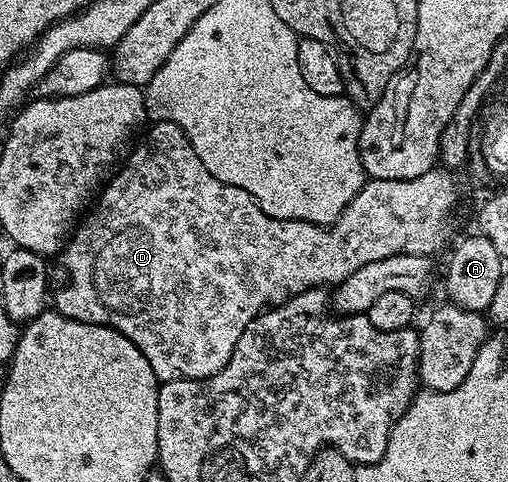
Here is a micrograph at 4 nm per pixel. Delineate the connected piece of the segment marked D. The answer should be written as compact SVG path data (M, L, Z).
M153 122L150 127L145 139L137 147L132 147L133 155L130 158L128 155L120 169L104 183L99 197L92 203L93 211L91 206L66 241L59 261L65 265L69 283L58 292L55 309L71 320L109 326L127 336L127 340L131 340L131 344L135 344L135 348L139 348L139 352L147 356L147 364L151 364L151 372L155 372L158 383L170 382L176 378L215 376L215 372L219 372L231 360L235 344L239 344L239 336L243 336L247 324L251 324L251 320L255 320L262 310L275 306L278 302L286 302L292 294L342 282L347 276L351 276L351 272L355 272L355 268L371 264L371 260L384 260L386 256L396 254L436 255L436 250L445 242L449 217L452 216L453 205L457 202L457 186L453 183L453 178L449 175L452 173L448 169L434 168L418 178L369 178L331 226L316 226L310 222L279 220L267 216L267 212L263 212L263 208L259 208L257 201L247 192L243 192L243 188L235 188L223 180L215 180L215 176L211 176L211 172L203 168L203 160L195 156L195 148L191 148L187 136L174 122Z

